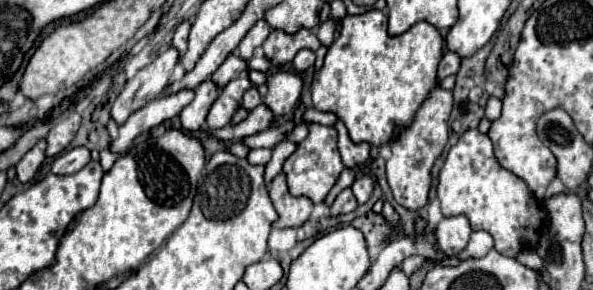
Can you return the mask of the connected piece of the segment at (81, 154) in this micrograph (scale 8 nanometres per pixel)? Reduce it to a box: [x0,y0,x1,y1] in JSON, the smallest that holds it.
[52,147,90,175]

